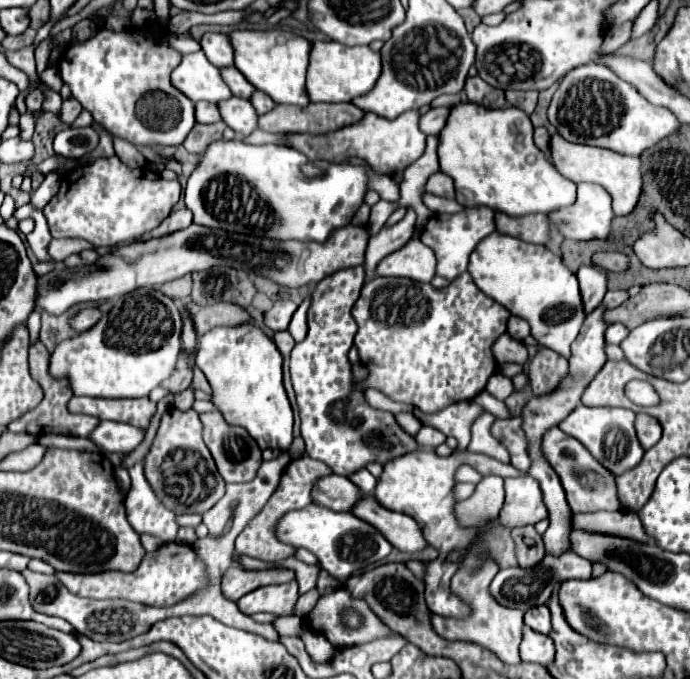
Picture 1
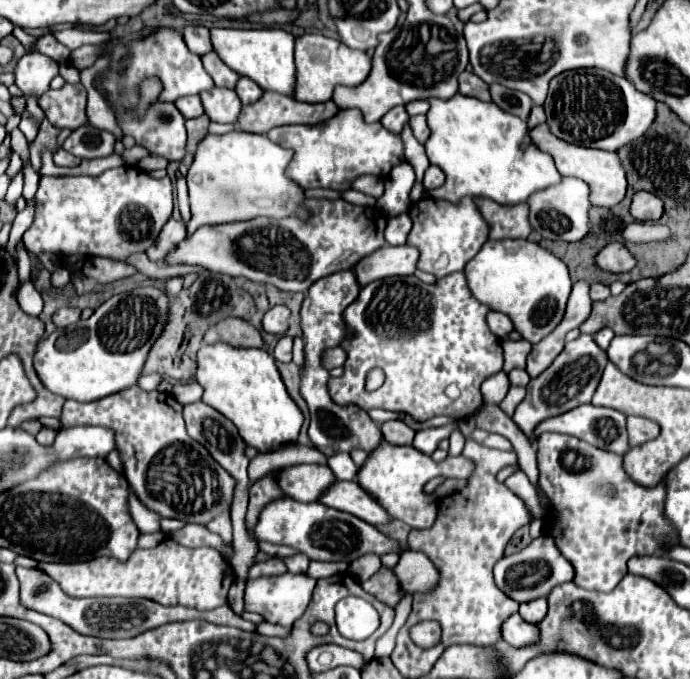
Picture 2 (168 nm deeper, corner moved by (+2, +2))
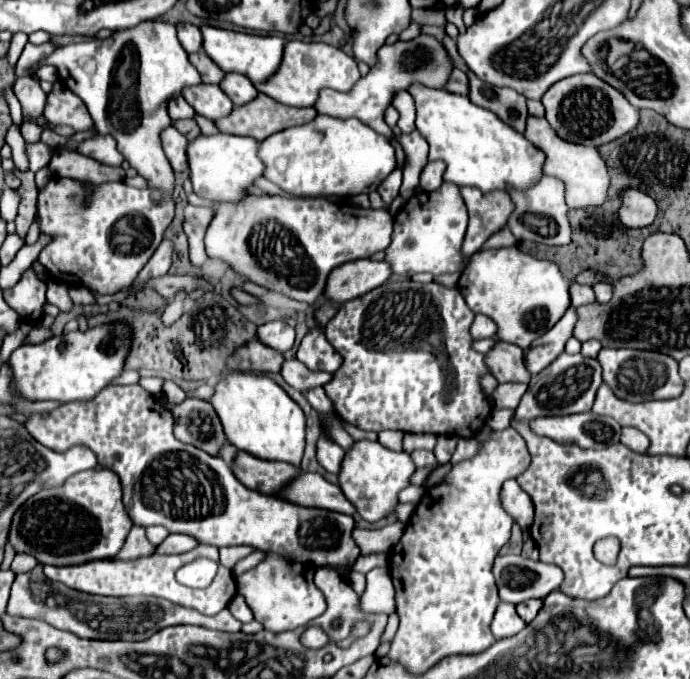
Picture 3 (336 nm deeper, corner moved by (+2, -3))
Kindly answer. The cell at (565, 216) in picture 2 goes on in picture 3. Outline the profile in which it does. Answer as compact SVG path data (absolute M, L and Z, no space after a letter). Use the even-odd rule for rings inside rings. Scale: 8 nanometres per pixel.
M542 176L536 186L530 186L528 190L520 190L520 194L510 194L514 202L514 210L508 218L508 228L516 236L516 240L530 240L540 242L548 246L560 246L570 244L572 228L568 224L568 206L564 202L564 184L558 178Z

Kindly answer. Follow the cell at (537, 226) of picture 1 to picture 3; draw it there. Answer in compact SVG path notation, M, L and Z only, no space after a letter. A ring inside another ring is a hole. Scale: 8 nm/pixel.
M462 186L460 194L470 212L470 222L468 222L468 232L462 244L462 254L472 256L490 238L490 234L506 226L506 220L514 204L504 190L494 190L492 194L484 194L482 190L476 190L474 186Z

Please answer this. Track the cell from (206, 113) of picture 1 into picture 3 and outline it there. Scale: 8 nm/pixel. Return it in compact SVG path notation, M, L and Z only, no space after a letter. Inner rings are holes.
M180 96L180 98L172 98L172 102L168 102L168 114L170 114L172 122L176 122L182 118L192 118L194 108Z

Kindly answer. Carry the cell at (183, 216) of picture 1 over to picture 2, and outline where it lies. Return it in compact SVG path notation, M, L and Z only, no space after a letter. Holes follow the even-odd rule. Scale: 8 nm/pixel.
M168 219L168 223L162 227L158 239L156 239L156 245L150 247L146 251L146 255L150 257L150 261L154 263L160 263L168 251L172 251L172 247L184 239L186 235L186 223L184 221L176 221L176 219Z

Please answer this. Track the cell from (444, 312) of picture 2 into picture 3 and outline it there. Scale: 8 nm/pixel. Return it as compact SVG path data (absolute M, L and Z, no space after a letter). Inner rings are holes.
M386 282L356 300L344 302L324 330L328 342L344 358L342 366L324 386L328 398L334 402L334 412L344 422L362 430L402 430L474 438L482 430L492 406L480 388L480 376L488 370L484 354L472 350L472 320L474 312L466 306L460 290L446 288L438 282Z

